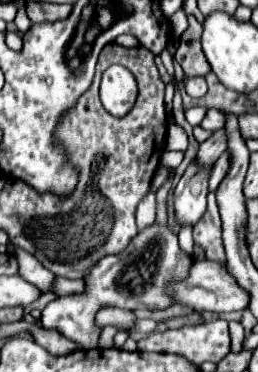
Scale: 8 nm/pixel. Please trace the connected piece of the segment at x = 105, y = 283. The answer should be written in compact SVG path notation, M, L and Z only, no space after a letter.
M154 223L148 229L140 231L136 239L132 239L128 249L124 249L120 255L108 255L102 259L100 265L96 263L96 267L92 267L92 271L84 279L84 293L66 295L50 301L42 311L42 325L46 329L58 331L82 349L98 347L102 331L94 325L94 315L102 305L108 305L108 299L112 299L112 305L116 305L114 301L138 301L138 305L148 305L148 309L166 309L172 305L172 301L166 299L166 281L184 279L190 265L192 259L178 247L176 233Z

